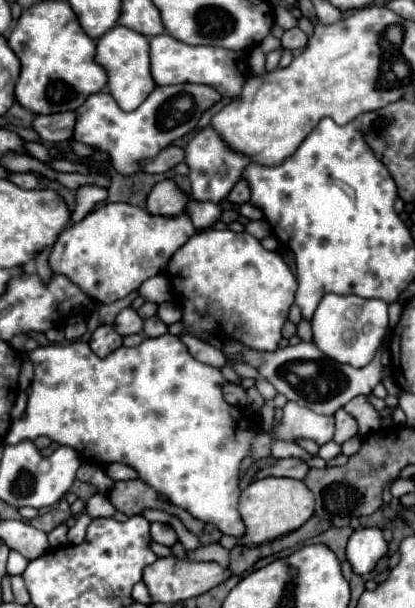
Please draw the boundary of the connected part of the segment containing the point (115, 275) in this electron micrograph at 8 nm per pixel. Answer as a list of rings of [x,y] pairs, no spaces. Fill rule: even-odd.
[[[107,204],[99,210],[93,210],[81,222],[71,224],[59,234],[57,242],[53,244],[49,264],[55,274],[65,274],[71,282],[75,282],[87,296],[93,296],[99,304],[111,304],[119,298],[125,298],[129,292],[137,290],[147,278],[161,274],[173,252],[181,248],[187,242],[187,238],[191,238],[191,234],[195,234],[195,228],[187,212],[179,216],[153,216],[139,206]]]

